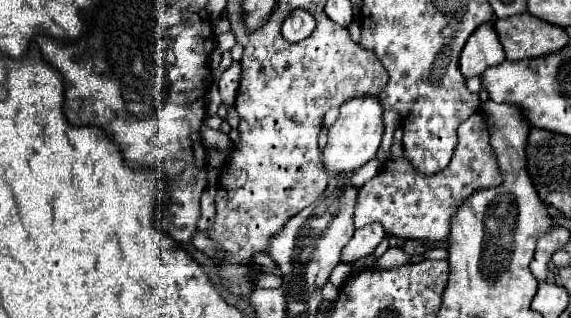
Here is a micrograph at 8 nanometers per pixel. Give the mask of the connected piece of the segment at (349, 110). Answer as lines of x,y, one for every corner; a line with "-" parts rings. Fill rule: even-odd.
356,96
356,98
346,100
346,104
340,106
340,116
330,126
328,146
322,152
324,168
332,176
350,174
376,156
382,142
382,134
384,134
382,112
384,110
382,110
382,104
378,104
378,96

